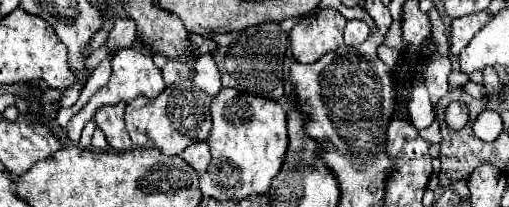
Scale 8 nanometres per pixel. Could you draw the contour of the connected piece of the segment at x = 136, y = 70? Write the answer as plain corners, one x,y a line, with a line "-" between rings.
121,49
119,53
115,53
113,57
113,73
111,73
111,79
109,79
109,85
99,89
89,101
87,105
79,111
79,115
75,115
69,125
67,125
67,139
71,143
77,143
79,141
79,135
83,131
83,125
93,119
95,115
95,109
103,107
103,105
117,105
117,103
131,103
133,99
137,97
147,97
147,99
155,99
161,91
165,89
165,81
161,77
161,71
155,67
151,55
147,53
141,53
141,51
133,51
133,49

